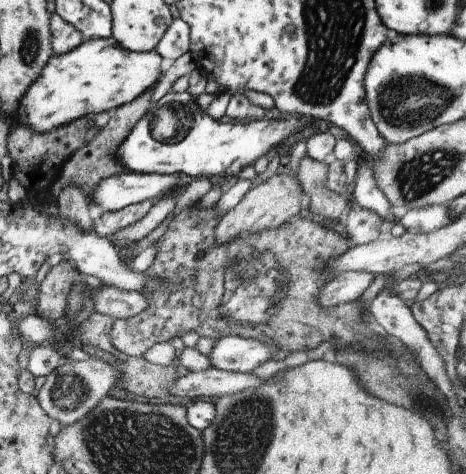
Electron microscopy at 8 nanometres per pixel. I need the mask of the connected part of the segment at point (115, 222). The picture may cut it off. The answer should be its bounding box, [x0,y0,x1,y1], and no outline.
[93,199,153,241]

